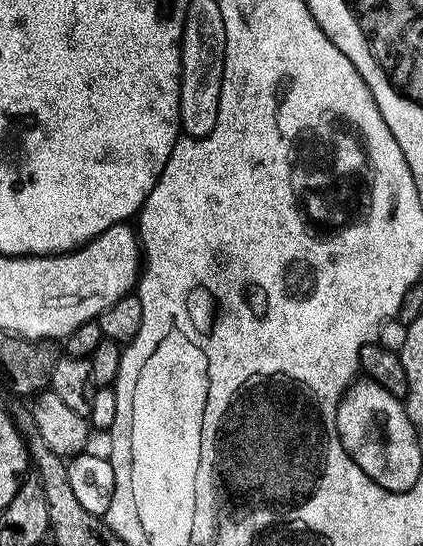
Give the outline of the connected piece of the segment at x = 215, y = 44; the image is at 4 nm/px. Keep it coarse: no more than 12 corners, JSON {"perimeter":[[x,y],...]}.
{"perimeter":[[184,37],[180,127],[218,127],[226,37]]}

